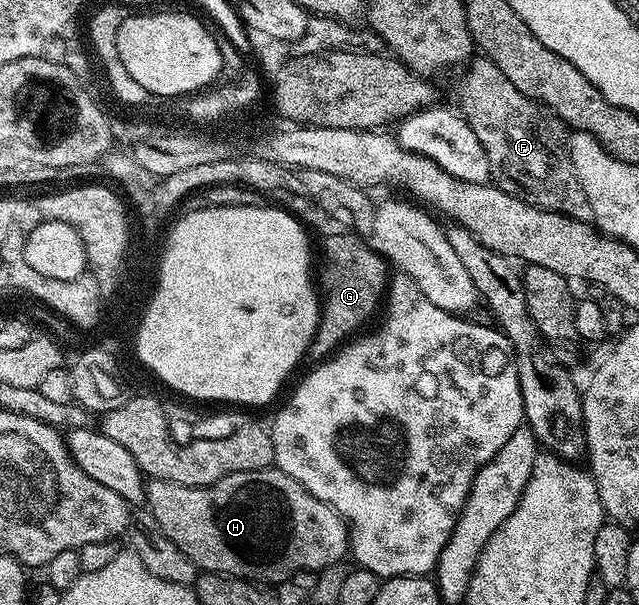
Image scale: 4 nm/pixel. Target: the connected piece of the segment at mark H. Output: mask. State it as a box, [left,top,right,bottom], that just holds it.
[144,467,350,587]

